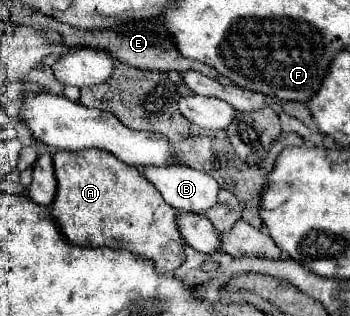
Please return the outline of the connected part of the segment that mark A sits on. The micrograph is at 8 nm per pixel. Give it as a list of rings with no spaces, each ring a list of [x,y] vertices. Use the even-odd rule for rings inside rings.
[[[84,149],[84,153],[56,151],[54,169],[58,187],[50,209],[68,241],[70,237],[84,237],[92,247],[106,245],[126,249],[152,261],[158,273],[174,273],[184,263],[186,243],[178,233],[178,213],[136,167],[124,165],[124,161],[112,157],[112,153]]]

